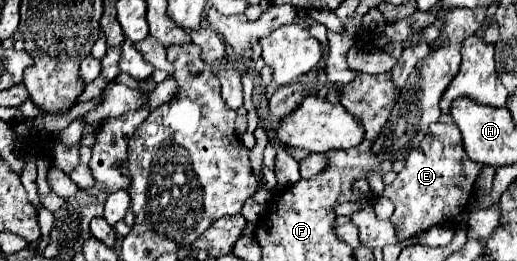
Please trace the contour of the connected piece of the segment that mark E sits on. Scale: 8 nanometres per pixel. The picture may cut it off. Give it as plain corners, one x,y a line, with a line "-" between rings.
439,122
431,124
423,142
415,150
409,152
405,170
399,172
397,180
383,190
383,196
395,204
391,222
393,222
395,230
399,230
399,242
405,242
411,236
415,236
417,232
425,232
433,226
451,224
459,218
459,214
465,214
469,210
467,204
473,200
471,192
475,190
475,180
477,180
481,168
483,168
483,164
469,160
469,156
465,154
463,142
461,142
461,132
455,124
439,124

